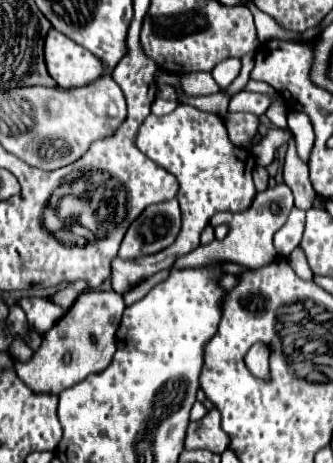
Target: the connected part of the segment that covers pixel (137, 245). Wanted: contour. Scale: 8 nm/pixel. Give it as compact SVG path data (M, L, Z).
M176 199L150 205L128 227L120 245L120 259L138 259L172 245L180 233L180 205Z

